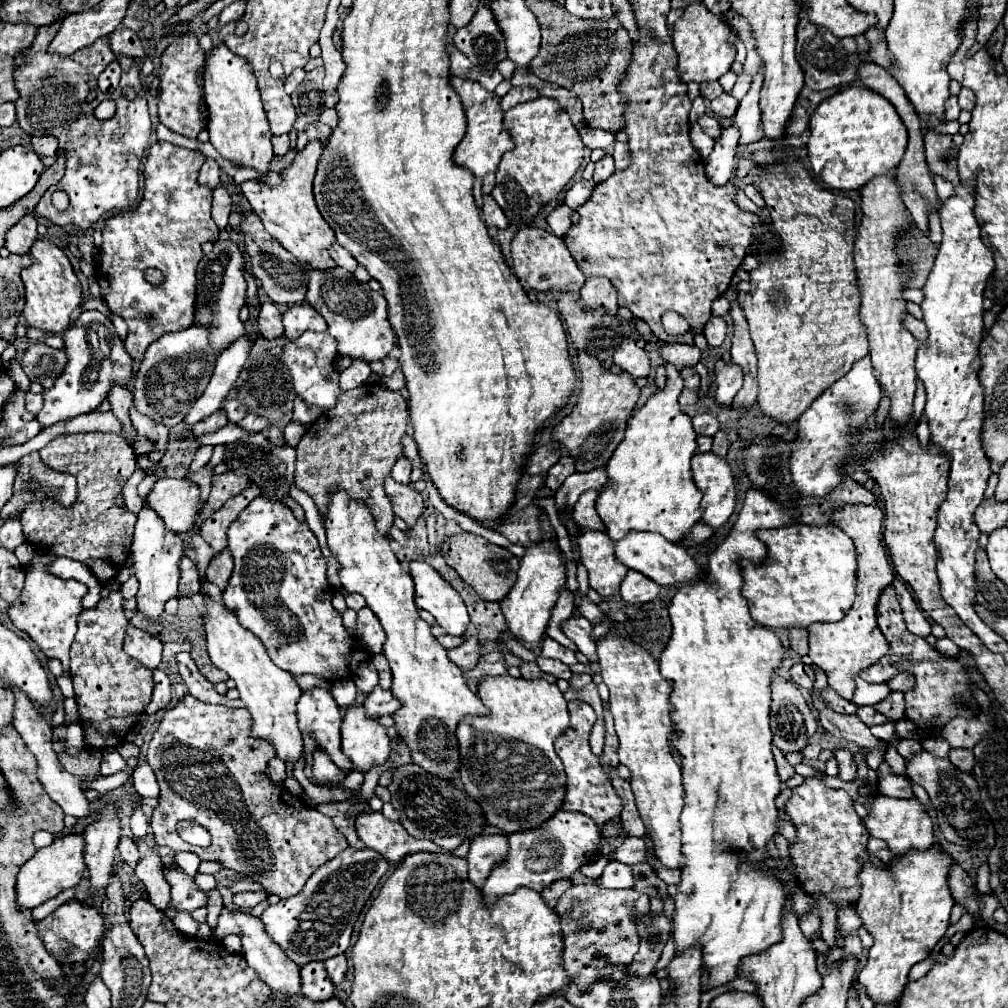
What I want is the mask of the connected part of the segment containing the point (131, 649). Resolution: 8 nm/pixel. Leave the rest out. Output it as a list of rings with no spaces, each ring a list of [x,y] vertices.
[[[134,626],[126,628],[126,638],[124,638],[124,652],[144,664],[146,668],[154,670],[160,664],[162,658],[162,642],[152,638],[148,632],[138,630]]]

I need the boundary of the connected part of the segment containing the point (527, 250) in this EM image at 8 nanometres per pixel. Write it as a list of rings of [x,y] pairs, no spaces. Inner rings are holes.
[[[540,228],[520,230],[514,236],[510,250],[512,250],[512,270],[528,290],[534,290],[534,292],[548,292],[548,290],[578,292],[586,282],[582,272],[576,268],[576,262],[570,256],[564,240],[560,236],[554,236],[548,230],[540,230]]]

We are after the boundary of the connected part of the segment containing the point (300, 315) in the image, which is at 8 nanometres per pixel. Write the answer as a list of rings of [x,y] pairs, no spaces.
[[[308,302],[288,306],[288,310],[282,316],[284,316],[284,330],[286,330],[284,334],[292,340],[298,338],[304,330],[316,330],[316,332],[326,330],[324,318]]]

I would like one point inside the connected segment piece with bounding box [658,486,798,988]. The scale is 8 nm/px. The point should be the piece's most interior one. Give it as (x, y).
(721, 662)

